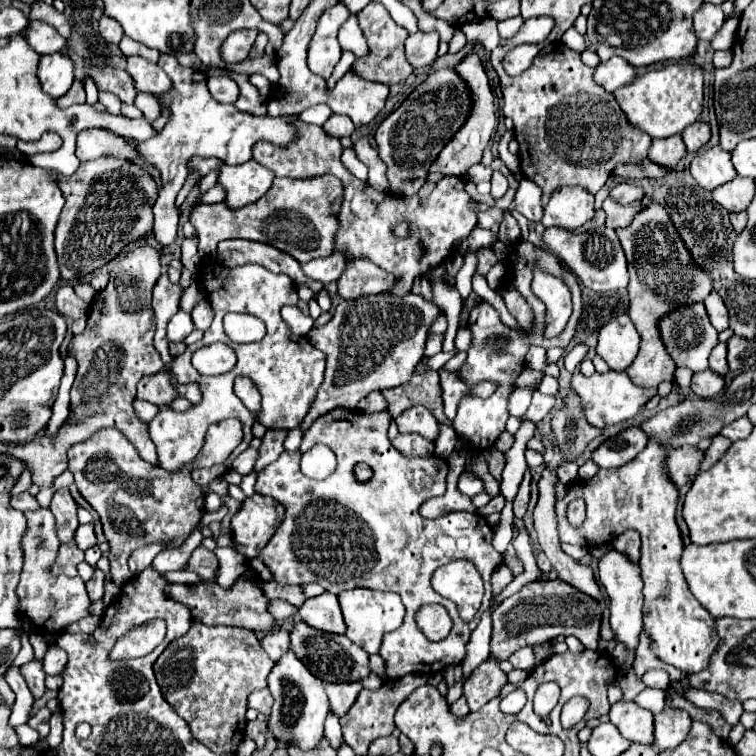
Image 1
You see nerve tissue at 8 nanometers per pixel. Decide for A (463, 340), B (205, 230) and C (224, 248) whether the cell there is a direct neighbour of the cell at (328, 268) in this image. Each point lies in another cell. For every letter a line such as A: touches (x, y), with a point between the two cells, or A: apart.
A: apart
B: touches (317, 257)
C: touches (305, 273)

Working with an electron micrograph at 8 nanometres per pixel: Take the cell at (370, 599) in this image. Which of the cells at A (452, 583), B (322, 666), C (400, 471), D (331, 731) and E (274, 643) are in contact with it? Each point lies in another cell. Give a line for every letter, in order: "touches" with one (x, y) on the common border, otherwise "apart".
A: apart
B: touches (356, 644)
C: touches (386, 591)
D: apart
E: apart

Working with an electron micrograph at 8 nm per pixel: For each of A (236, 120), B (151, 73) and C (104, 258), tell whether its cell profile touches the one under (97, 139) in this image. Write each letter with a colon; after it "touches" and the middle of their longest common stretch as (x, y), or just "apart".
A: touches (135, 148)
B: apart
C: touches (111, 156)

